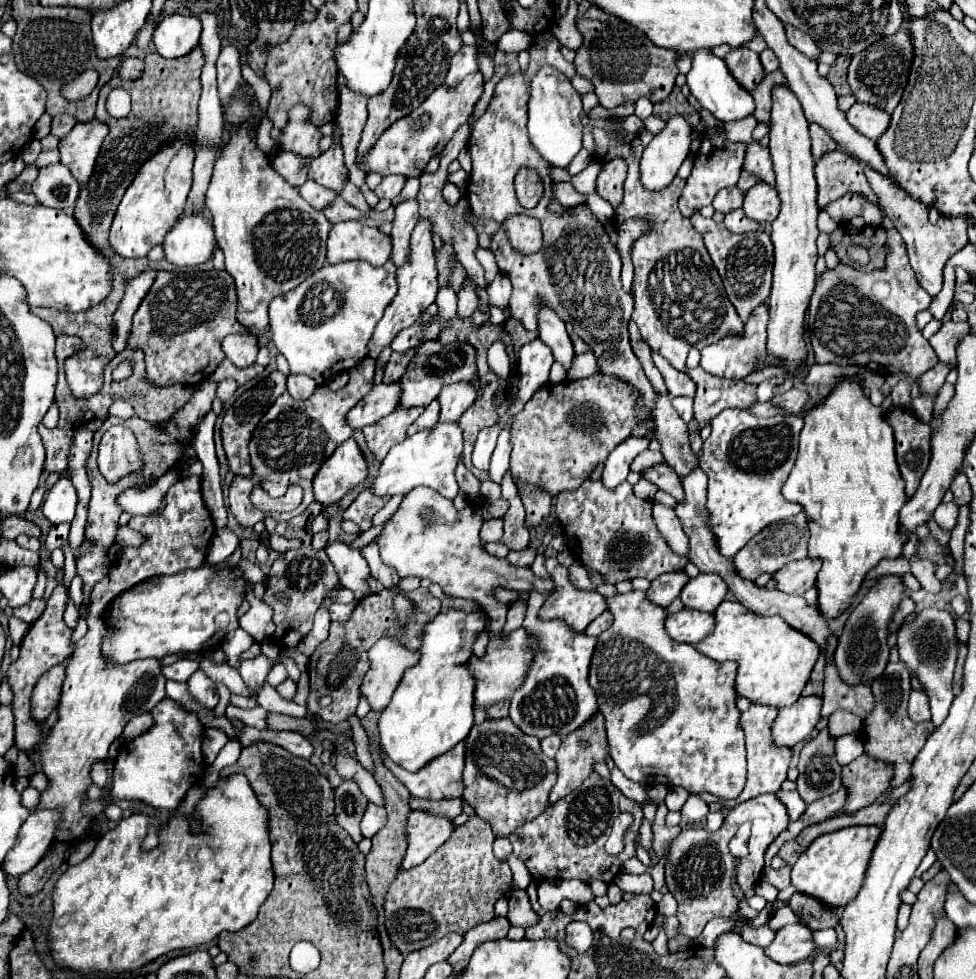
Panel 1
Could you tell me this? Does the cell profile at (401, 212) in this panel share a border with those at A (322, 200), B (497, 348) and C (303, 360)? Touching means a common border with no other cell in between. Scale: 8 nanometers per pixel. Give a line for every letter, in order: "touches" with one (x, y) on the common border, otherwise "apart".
A: apart
B: apart
C: touches (393, 263)

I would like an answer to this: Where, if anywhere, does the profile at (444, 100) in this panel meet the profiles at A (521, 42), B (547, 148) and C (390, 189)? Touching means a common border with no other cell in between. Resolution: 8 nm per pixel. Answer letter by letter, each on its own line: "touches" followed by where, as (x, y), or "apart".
A: apart
B: apart
C: touches (396, 174)

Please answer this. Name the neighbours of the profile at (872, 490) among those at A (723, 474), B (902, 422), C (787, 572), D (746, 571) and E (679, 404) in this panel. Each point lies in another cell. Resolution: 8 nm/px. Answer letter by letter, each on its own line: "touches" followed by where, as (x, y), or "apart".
A: touches (791, 469)
B: touches (895, 454)
C: touches (819, 567)
D: touches (808, 530)
E: apart

